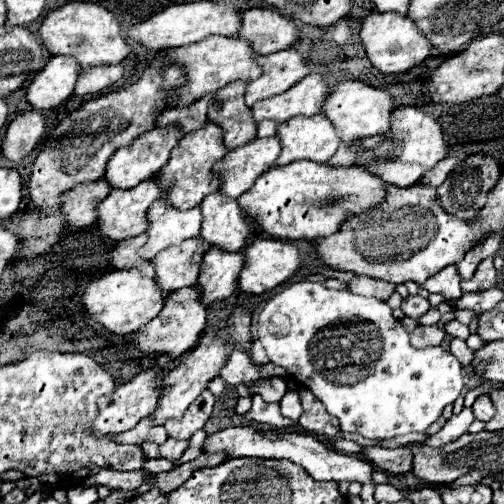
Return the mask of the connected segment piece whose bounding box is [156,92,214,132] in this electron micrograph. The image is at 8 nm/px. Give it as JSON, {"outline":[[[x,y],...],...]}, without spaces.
{"outline":[[[204,94],[202,98],[194,100],[192,104],[188,106],[174,106],[174,108],[168,108],[166,112],[162,112],[162,116],[158,118],[156,126],[166,126],[170,122],[178,122],[182,126],[182,132],[190,132],[190,130],[196,130],[200,126],[204,126],[208,122],[208,104],[212,102],[212,94]]]}

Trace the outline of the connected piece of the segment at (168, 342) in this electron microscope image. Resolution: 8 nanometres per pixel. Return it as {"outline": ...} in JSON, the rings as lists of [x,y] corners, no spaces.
{"outline":[[[198,286],[180,288],[166,296],[166,306],[160,312],[160,316],[156,316],[152,324],[148,324],[146,328],[132,334],[128,340],[138,344],[142,354],[158,352],[158,354],[170,354],[176,358],[196,346],[204,326],[206,326],[206,304],[202,304],[202,292],[198,292]]]}

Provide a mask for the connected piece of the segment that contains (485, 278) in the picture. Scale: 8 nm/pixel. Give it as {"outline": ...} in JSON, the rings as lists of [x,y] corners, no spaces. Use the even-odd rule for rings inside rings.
{"outline":[[[486,258],[480,262],[476,268],[474,276],[470,280],[462,280],[462,292],[478,292],[478,290],[488,290],[494,288],[498,282],[498,272],[494,268],[494,258]]]}

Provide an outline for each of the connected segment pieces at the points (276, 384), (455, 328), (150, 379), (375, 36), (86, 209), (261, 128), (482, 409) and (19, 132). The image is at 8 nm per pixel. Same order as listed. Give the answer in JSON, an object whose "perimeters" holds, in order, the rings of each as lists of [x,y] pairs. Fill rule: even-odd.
{"perimeters":[[[[272,376],[272,378],[266,378],[266,380],[258,380],[258,382],[248,384],[248,386],[252,388],[254,394],[264,396],[264,400],[268,400],[268,402],[280,402],[282,396],[288,390],[286,380],[278,378],[278,376]]],[[[452,320],[452,322],[448,322],[448,324],[446,324],[446,332],[448,332],[450,336],[454,336],[454,338],[462,338],[462,340],[466,340],[466,338],[470,336],[470,332],[468,332],[468,326],[460,324],[458,320]]],[[[152,368],[152,370],[146,370],[146,372],[140,372],[134,380],[118,386],[112,394],[106,394],[98,400],[98,418],[94,420],[94,432],[98,436],[102,434],[120,434],[124,430],[130,430],[138,424],[140,418],[148,416],[154,412],[156,408],[156,402],[158,402],[158,394],[160,394],[160,388],[162,388],[162,372],[160,368]]],[[[398,12],[370,14],[362,24],[360,38],[364,42],[364,48],[366,48],[366,54],[372,62],[372,66],[382,72],[388,72],[388,74],[406,72],[406,70],[422,64],[428,58],[428,54],[432,52],[430,40],[420,32],[420,28],[416,28],[416,22],[410,20],[408,16],[400,16]]],[[[96,180],[96,182],[86,182],[78,184],[76,188],[68,190],[64,194],[64,204],[62,210],[66,212],[66,218],[72,226],[76,228],[88,228],[96,224],[98,220],[98,204],[110,194],[112,186],[108,180]]],[[[263,120],[258,124],[257,137],[270,137],[276,135],[277,122],[273,120]]],[[[488,394],[478,396],[476,402],[474,402],[474,406],[472,406],[472,410],[474,410],[476,420],[484,420],[484,422],[492,420],[492,416],[496,414],[496,408],[494,408],[494,404],[492,404],[492,400],[490,400]]],[[[30,110],[18,114],[6,130],[6,138],[2,140],[2,154],[8,160],[20,162],[26,154],[38,148],[46,130],[46,118],[40,112]]]]}

